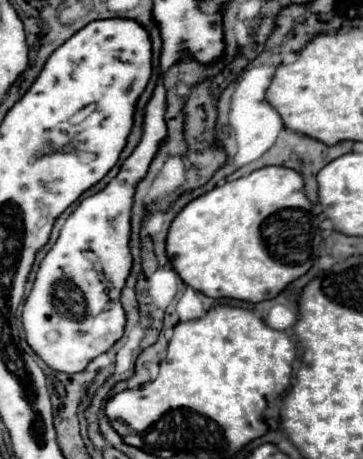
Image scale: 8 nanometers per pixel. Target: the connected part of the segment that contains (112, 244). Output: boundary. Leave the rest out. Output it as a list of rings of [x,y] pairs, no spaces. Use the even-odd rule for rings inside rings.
[[[159,80],[145,108],[143,138],[123,162],[121,172],[105,190],[85,198],[61,228],[59,240],[41,260],[37,280],[23,306],[23,328],[27,344],[53,370],[77,374],[99,354],[107,352],[125,328],[125,310],[119,302],[121,290],[131,274],[131,206],[137,184],[147,176],[149,164],[167,138],[165,110],[167,94]]]

